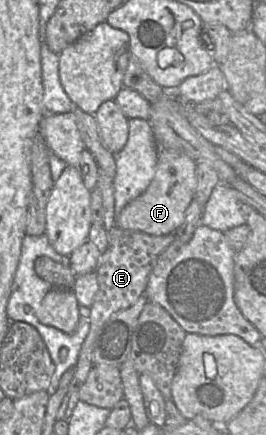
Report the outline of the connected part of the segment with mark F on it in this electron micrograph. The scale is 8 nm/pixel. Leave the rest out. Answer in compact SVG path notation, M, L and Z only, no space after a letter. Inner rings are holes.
M159 147L157 170L153 180L143 194L122 209L116 217L116 225L122 229L141 231L154 236L175 233L183 224L186 210L195 198L196 165L197 162L184 153Z

